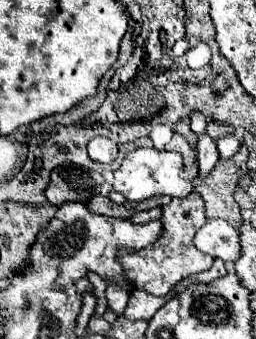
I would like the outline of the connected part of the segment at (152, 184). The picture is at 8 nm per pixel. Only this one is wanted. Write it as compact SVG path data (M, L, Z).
M134 149L130 151L122 165L112 173L112 187L122 193L128 201L144 201L156 195L186 197L194 191L192 183L182 177L182 155L176 151L158 151L158 149Z

